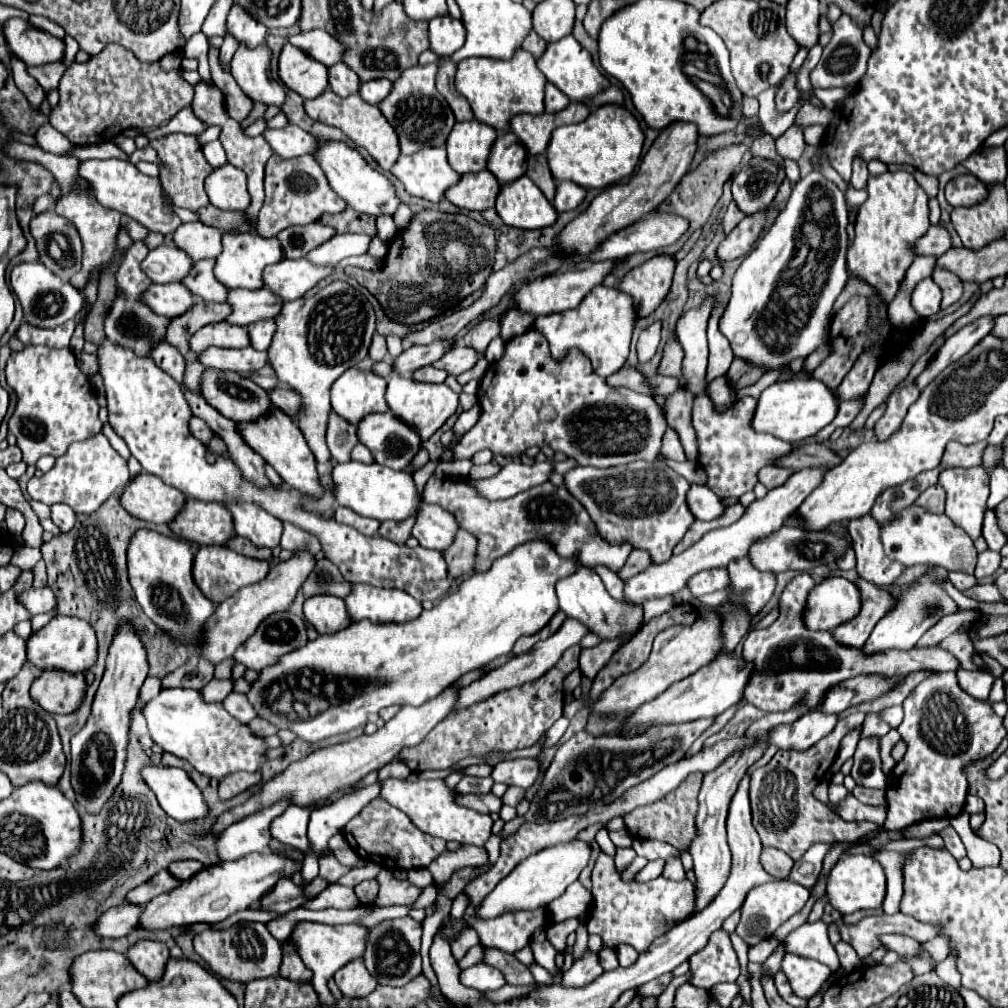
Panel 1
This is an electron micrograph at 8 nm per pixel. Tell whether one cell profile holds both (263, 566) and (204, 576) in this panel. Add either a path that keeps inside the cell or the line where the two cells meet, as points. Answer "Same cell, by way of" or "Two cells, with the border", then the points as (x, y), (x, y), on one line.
Same cell, by way of (228, 571), (218, 571), (204, 571)

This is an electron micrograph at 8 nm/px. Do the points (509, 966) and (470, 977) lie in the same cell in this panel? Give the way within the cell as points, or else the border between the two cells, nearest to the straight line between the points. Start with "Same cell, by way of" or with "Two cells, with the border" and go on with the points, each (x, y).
Two cells, with the border (482, 962), (491, 964), (493, 967), (499, 969), (499, 971), (501, 971), (501, 973), (505, 976), (507, 984)

